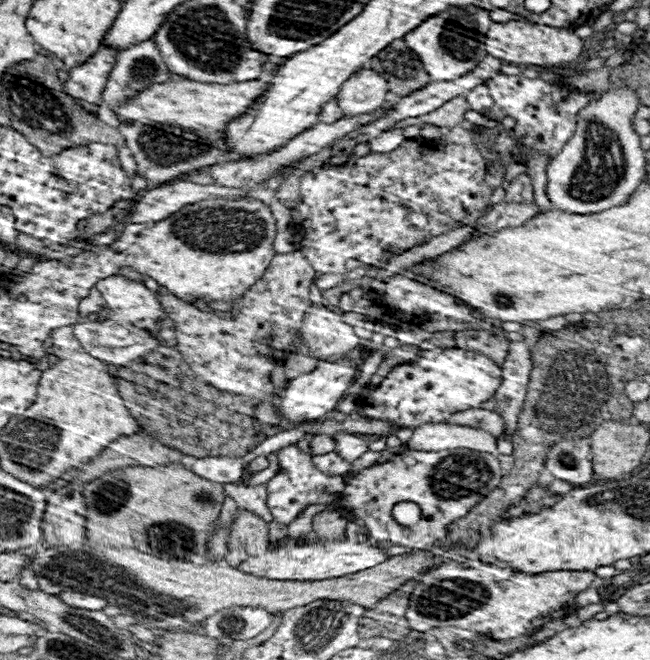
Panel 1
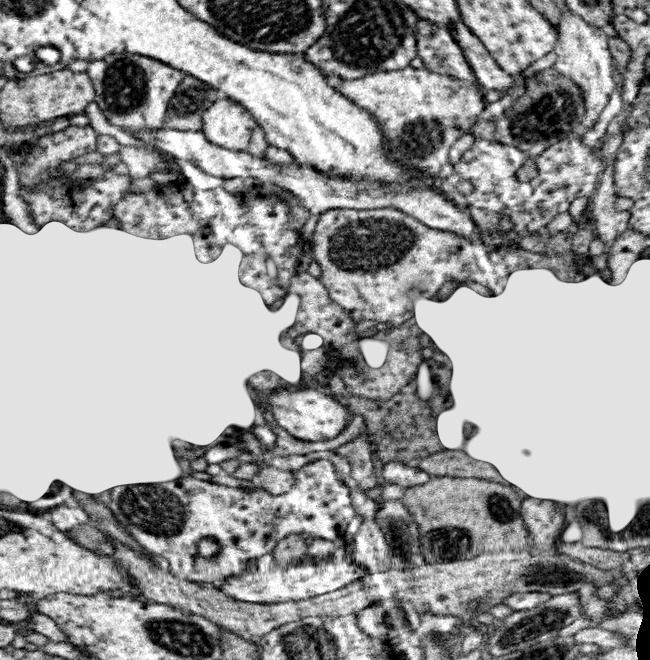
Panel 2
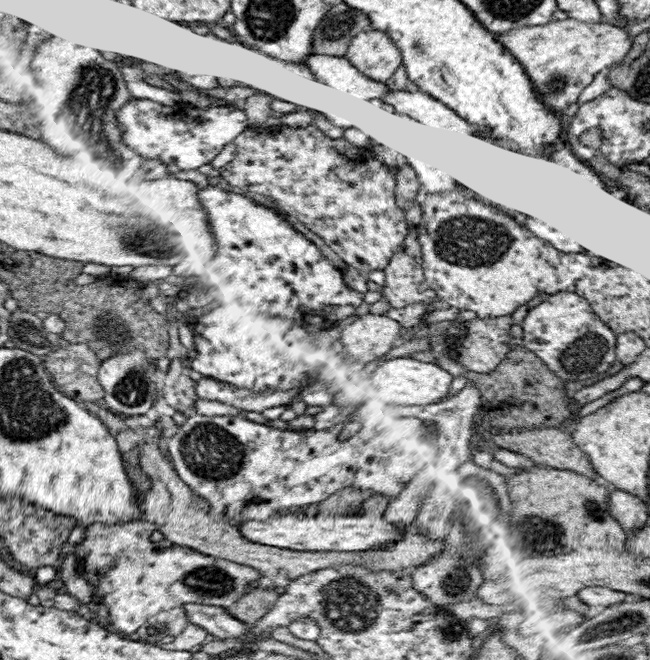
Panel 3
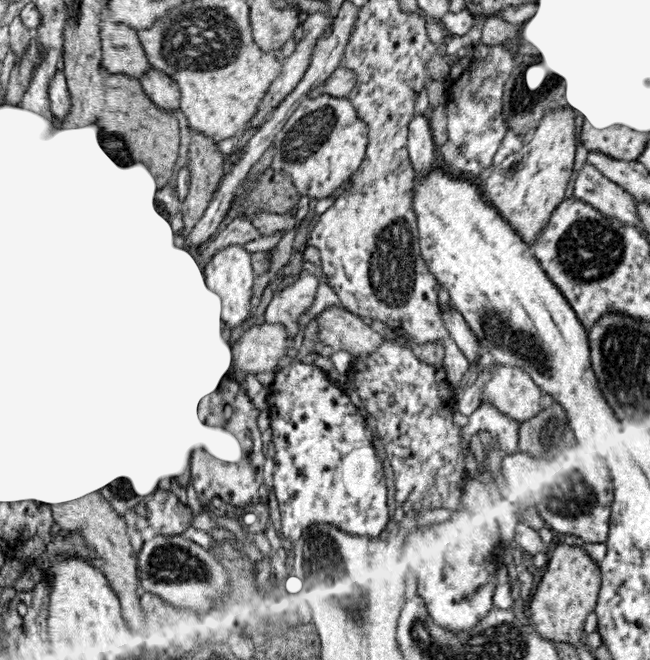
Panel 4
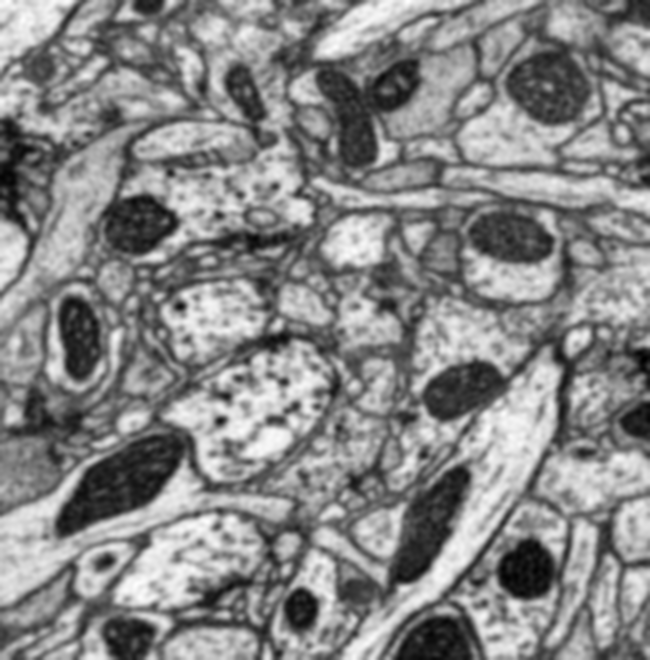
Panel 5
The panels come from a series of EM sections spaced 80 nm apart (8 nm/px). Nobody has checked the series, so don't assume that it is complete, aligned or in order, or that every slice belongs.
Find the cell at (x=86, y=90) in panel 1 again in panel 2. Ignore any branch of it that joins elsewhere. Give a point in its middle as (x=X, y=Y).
(x=488, y=76)

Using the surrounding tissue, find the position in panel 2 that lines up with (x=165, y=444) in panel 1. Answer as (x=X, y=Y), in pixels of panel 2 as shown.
(x=447, y=455)

